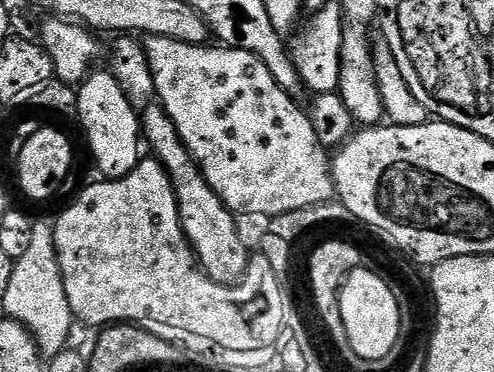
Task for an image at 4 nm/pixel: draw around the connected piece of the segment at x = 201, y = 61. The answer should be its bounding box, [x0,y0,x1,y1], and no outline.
[144,35,335,217]

